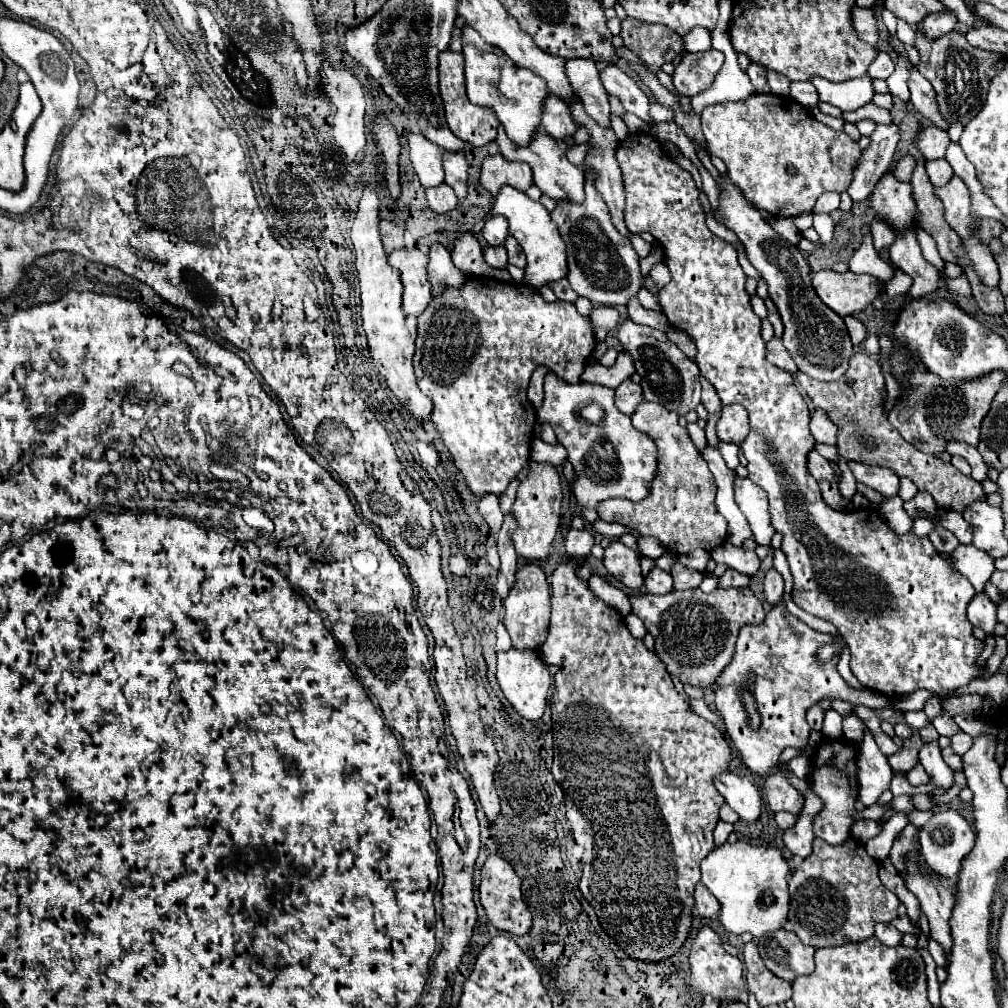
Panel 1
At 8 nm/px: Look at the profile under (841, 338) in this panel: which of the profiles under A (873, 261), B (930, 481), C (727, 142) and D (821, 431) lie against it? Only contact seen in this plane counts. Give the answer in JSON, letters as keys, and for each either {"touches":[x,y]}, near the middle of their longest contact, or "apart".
{"A":"apart","B":{"touches":[829,380]},"C":{"touches":[737,187]},"D":"apart"}

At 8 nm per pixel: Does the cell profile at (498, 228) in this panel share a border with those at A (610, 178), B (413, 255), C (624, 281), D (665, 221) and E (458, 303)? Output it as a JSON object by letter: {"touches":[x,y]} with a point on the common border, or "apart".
{"A":"apart","B":"apart","C":"apart","D":"apart","E":"apart"}

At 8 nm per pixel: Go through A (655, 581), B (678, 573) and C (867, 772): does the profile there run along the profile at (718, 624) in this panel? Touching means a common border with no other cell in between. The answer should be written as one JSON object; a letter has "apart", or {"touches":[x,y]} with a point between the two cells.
{"A":{"touches":[657,594]},"B":{"touches":[686,589]},"C":"apart"}

